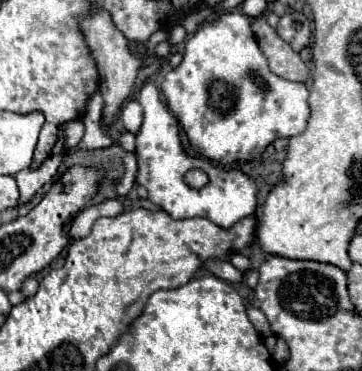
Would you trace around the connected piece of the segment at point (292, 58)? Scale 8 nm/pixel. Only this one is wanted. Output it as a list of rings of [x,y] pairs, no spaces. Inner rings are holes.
[[[258,16],[252,22],[252,30],[258,38],[258,44],[264,52],[264,56],[270,62],[270,70],[278,74],[280,78],[292,80],[292,82],[306,82],[308,80],[308,66],[302,62],[300,54],[290,48],[284,40],[278,38],[276,30],[266,22],[264,16]]]

